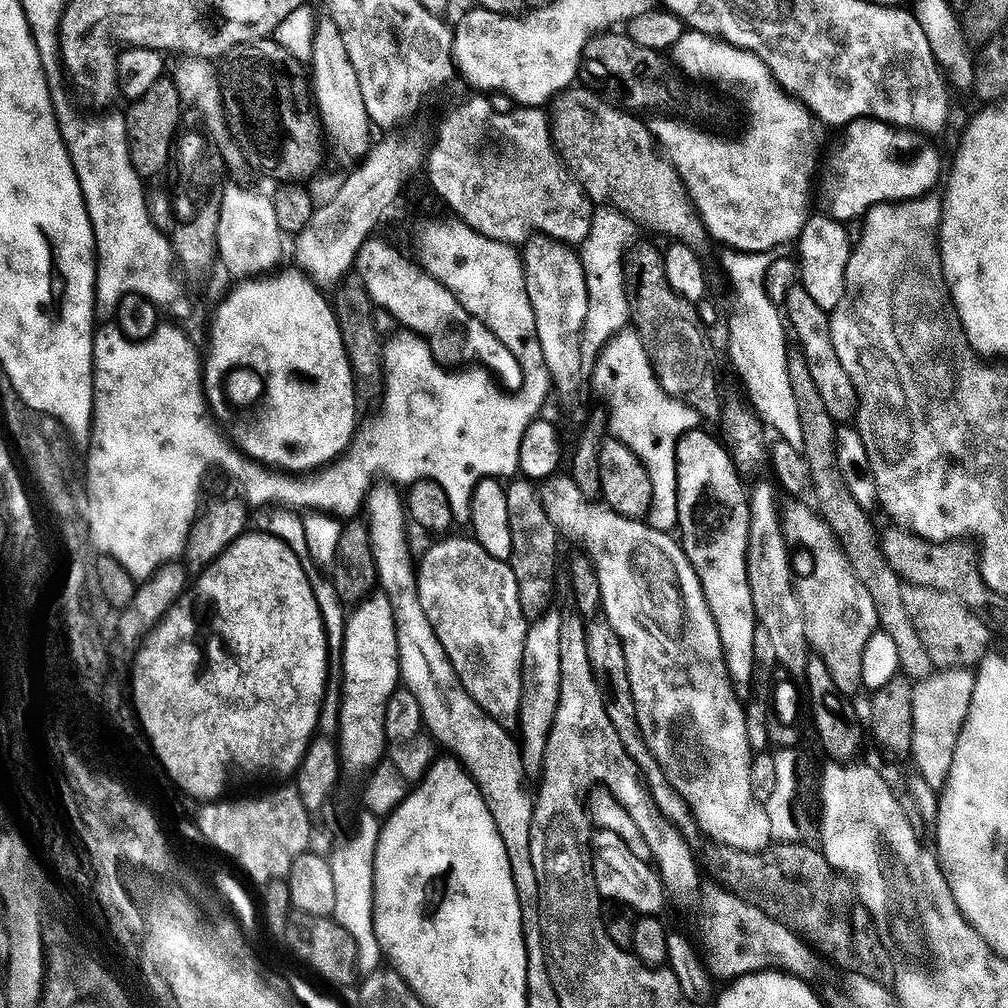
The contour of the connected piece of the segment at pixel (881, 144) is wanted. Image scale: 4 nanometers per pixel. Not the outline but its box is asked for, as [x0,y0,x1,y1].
[826,120,946,222]

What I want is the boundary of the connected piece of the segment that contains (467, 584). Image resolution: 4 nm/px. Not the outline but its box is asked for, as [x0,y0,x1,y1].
[416,538,530,730]

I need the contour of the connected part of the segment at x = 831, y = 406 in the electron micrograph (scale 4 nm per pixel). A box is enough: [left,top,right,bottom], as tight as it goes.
[783,282,859,426]

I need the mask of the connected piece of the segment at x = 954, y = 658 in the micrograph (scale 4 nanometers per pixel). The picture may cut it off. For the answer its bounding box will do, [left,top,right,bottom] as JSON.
[901,584,994,670]

